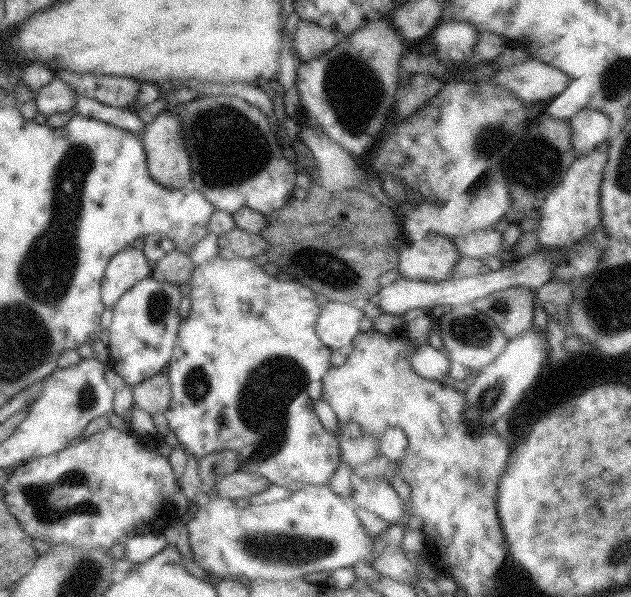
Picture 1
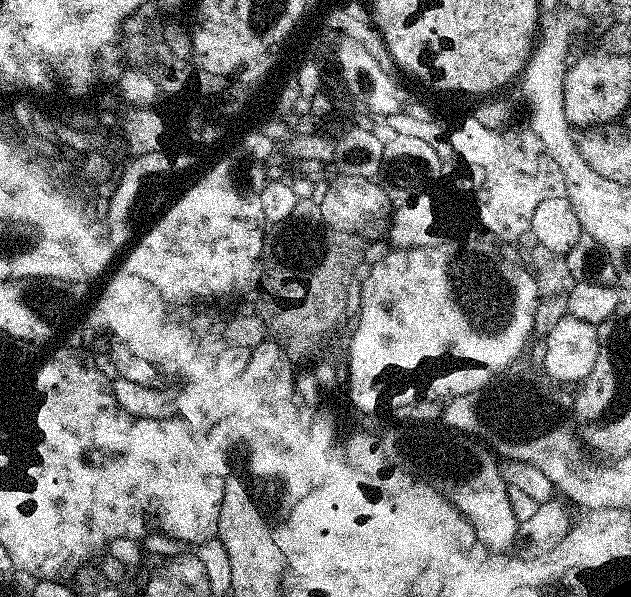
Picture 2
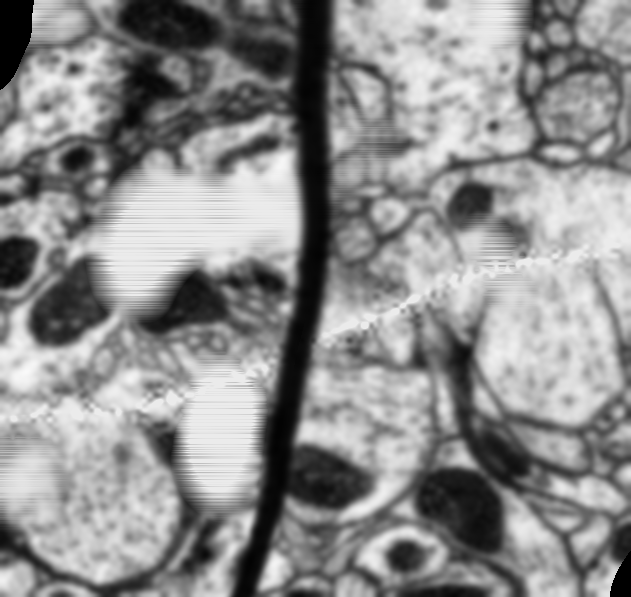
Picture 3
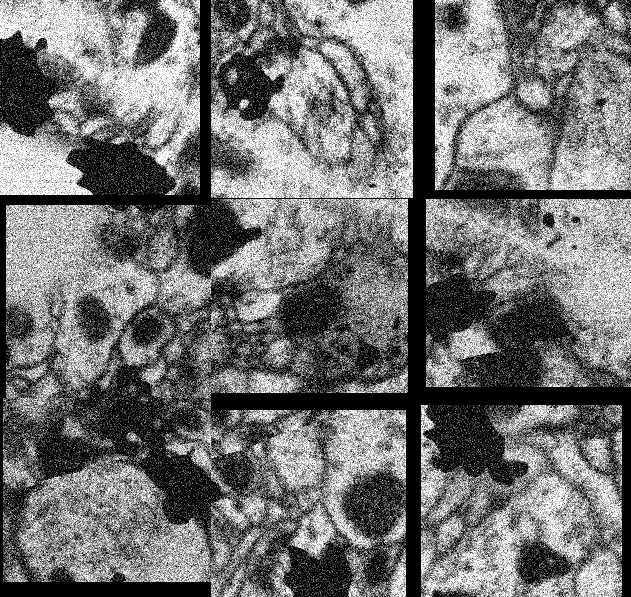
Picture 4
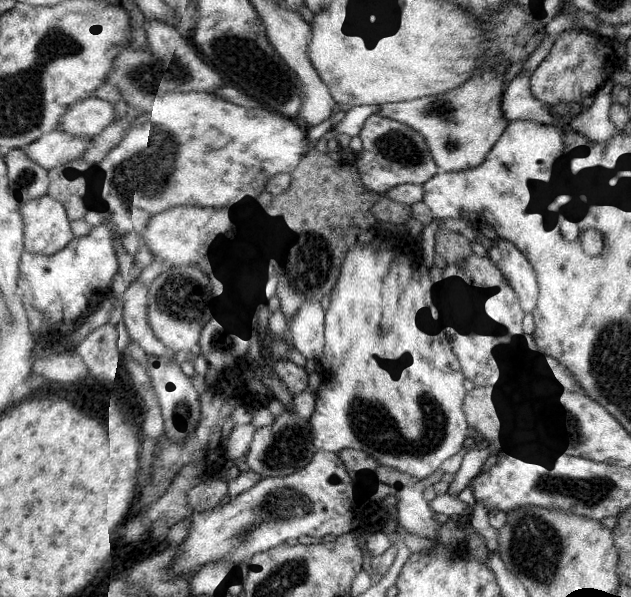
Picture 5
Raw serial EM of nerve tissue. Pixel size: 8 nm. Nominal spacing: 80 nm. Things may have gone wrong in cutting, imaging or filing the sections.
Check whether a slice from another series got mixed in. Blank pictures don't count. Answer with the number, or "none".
none

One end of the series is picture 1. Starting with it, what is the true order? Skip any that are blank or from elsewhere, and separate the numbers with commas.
1, 4, 5, 2, 3

